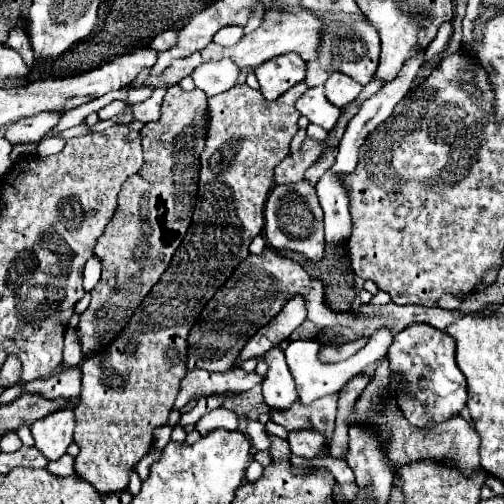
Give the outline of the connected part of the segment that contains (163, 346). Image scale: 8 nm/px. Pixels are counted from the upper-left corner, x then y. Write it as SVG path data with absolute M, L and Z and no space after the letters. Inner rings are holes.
M300 82L284 92L278 100L268 102L258 90L242 84L208 100L208 138L206 148L200 154L200 180L192 224L170 266L136 308L134 316L126 324L128 328L124 328L140 330L140 338L126 336L114 340L106 350L88 356L82 362L82 394L74 406L74 442L80 446L80 454L76 456L74 470L100 494L116 494L128 488L130 472L142 460L142 456L150 452L152 430L166 424L180 390L180 380L188 372L188 332L196 324L208 300L230 278L234 268L250 254L248 246L252 238L262 232L264 204L270 188L274 186L274 168L288 156L290 142L298 132L300 112L294 108L294 102L306 88L308 86Z

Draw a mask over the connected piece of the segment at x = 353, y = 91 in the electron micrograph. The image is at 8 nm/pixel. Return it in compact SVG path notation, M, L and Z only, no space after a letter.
M334 72L328 80L326 80L326 98L334 104L334 106L338 106L338 108L342 108L342 106L346 106L348 102L352 102L358 94L360 94L360 90L362 90L362 86L356 82L356 80L352 80L352 78L348 78L346 74L340 74L340 72Z

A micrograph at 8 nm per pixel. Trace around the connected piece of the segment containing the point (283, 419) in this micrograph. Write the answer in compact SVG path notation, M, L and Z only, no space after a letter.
M332 394L332 396L314 400L310 406L296 402L296 406L292 410L270 412L270 416L276 424L284 426L288 432L312 428L312 430L320 432L322 436L326 436L326 446L330 446L334 420L336 420L336 402L338 402L338 396Z

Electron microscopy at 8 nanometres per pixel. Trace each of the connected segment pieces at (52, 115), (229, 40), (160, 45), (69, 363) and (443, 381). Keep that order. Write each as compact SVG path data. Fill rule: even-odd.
M40 112L36 116L18 120L10 124L4 132L4 138L14 144L26 144L26 142L38 142L48 130L52 130L62 114L58 112Z
M226 26L214 36L214 42L220 46L234 46L242 36L244 36L244 30L240 26Z
M166 30L166 32L158 34L158 36L148 44L148 48L156 50L156 52L162 52L162 50L168 50L174 42L176 42L176 30Z
M70 328L66 330L66 338L64 338L64 360L62 360L62 368L72 368L78 366L82 360L82 350L80 350L80 340L76 338L76 330Z
M412 324L396 336L388 348L390 390L398 396L400 410L410 424L426 428L428 422L444 422L458 416L468 402L468 386L464 374L454 362L454 340L428 324ZM398 378L398 380L396 380Z

